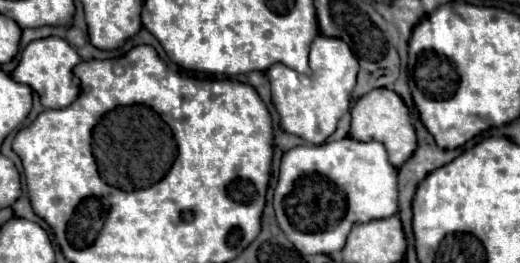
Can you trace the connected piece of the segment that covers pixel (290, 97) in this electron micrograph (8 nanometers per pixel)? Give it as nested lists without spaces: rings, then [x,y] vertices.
[[[318,34],[310,48],[310,68],[312,76],[304,76],[284,64],[274,64],[268,68],[266,76],[270,80],[272,102],[280,114],[282,128],[312,144],[322,144],[336,130],[342,114],[350,110],[350,92],[356,84],[358,60],[344,40]]]

